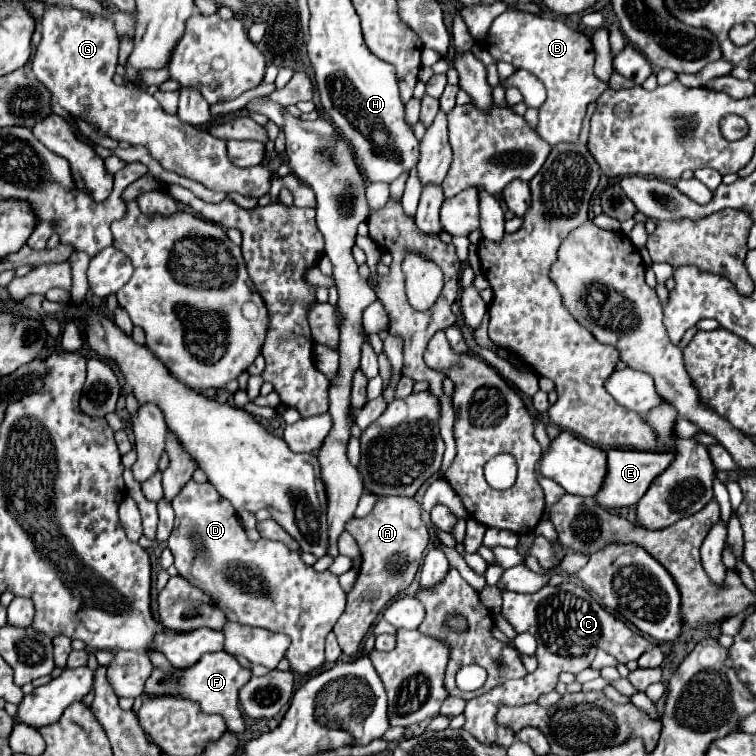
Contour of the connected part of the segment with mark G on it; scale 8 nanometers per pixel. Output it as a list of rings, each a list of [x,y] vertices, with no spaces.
[[[49,8],[41,18],[41,34],[43,38],[31,60],[31,70],[73,118],[89,122],[97,134],[105,134],[117,142],[145,146],[165,170],[197,180],[207,188],[255,198],[269,192],[271,172],[267,168],[233,166],[227,158],[225,140],[215,138],[203,128],[189,126],[177,116],[165,114],[157,100],[145,90],[113,84],[119,38],[109,20],[79,10]]]

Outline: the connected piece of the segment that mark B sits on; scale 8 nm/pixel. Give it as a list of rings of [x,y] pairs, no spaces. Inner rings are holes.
[[[507,10],[495,18],[487,34],[487,48],[495,60],[513,64],[537,76],[547,88],[547,100],[539,108],[539,134],[547,144],[577,142],[589,102],[607,90],[607,84],[593,74],[595,52],[591,38],[563,22],[541,18],[529,12]]]

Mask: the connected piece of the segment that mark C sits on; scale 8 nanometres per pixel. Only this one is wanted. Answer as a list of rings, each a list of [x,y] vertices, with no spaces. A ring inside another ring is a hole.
[[[563,582],[559,586],[549,586],[525,596],[517,592],[503,592],[503,610],[501,614],[511,622],[517,632],[529,632],[537,638],[537,662],[539,668],[533,674],[527,674],[521,680],[507,680],[491,692],[477,696],[465,706],[465,724],[463,730],[471,732],[473,738],[481,740],[481,744],[497,744],[509,748],[515,740],[515,734],[503,726],[495,724],[495,714],[501,706],[517,706],[535,702],[541,694],[547,694],[555,688],[557,676],[561,672],[581,672],[589,668],[597,650],[605,650],[615,656],[619,662],[627,664],[629,660],[637,660],[643,652],[649,650],[651,640],[633,632],[623,620],[615,618],[607,612],[593,596],[575,582]]]

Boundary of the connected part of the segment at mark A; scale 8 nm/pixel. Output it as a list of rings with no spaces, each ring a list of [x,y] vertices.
[[[384,496],[379,502],[377,512],[371,512],[365,518],[353,516],[349,524],[345,524],[345,530],[355,538],[363,556],[359,578],[353,590],[347,594],[347,608],[333,628],[341,650],[349,656],[355,656],[359,652],[363,636],[375,622],[377,614],[385,608],[385,604],[399,592],[403,592],[415,578],[415,572],[429,542],[429,530],[421,522],[419,510],[421,506],[415,498]]]

